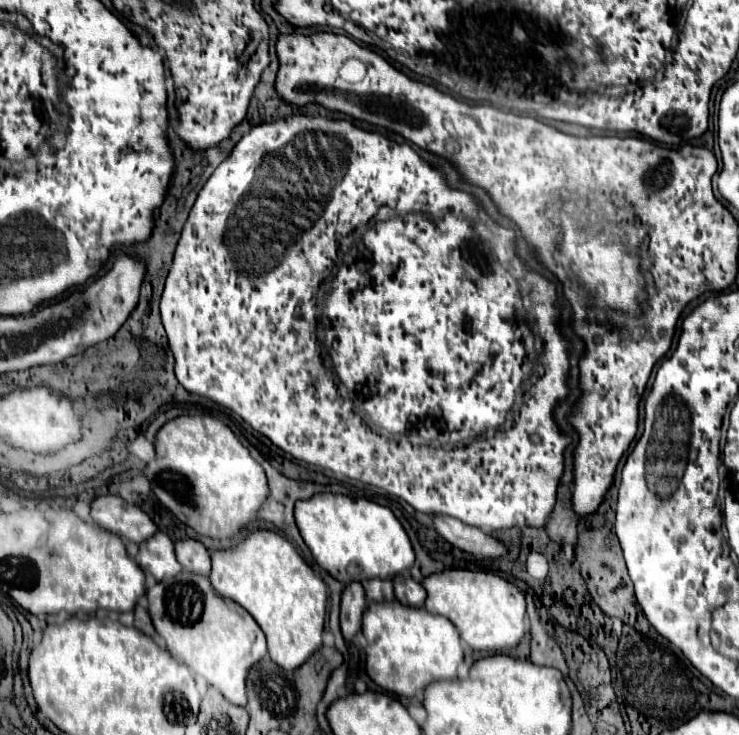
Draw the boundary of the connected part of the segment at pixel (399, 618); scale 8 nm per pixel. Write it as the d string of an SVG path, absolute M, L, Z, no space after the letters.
M399 601L389 603L371 603L363 613L363 637L367 641L365 655L367 655L367 675L385 691L413 697L417 689L425 689L433 681L443 679L457 679L457 667L463 661L463 647L459 633L455 631L453 623L447 617L427 613L423 607L403 607Z

